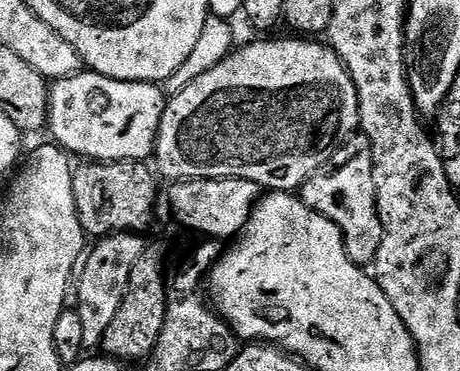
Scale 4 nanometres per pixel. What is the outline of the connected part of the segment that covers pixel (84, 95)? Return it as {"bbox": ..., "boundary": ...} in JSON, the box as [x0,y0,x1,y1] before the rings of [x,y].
{"bbox":[48,72,164,162],"boundary":[[[80,72],[68,78],[60,78],[50,83],[48,99],[49,131],[51,130],[52,136],[56,138],[52,139],[54,139],[62,149],[66,150],[68,155],[76,156],[75,154],[80,154],[80,159],[93,162],[142,162],[150,159],[155,153],[155,141],[159,135],[159,125],[161,124],[164,105],[164,91],[154,82],[122,82],[116,78],[106,78],[104,74]]]}

